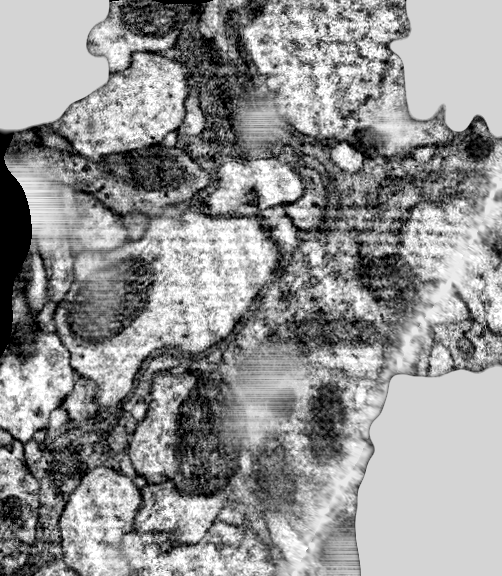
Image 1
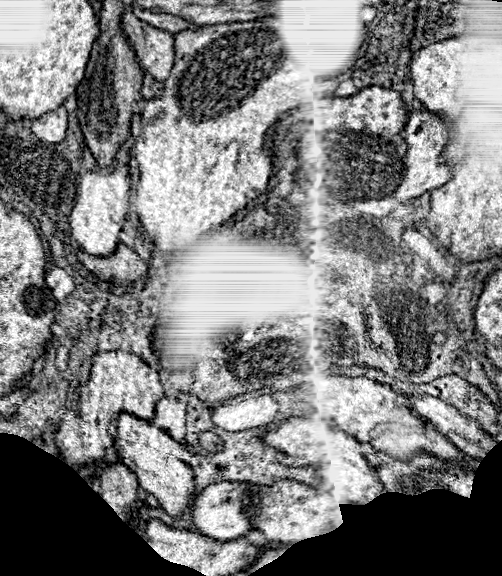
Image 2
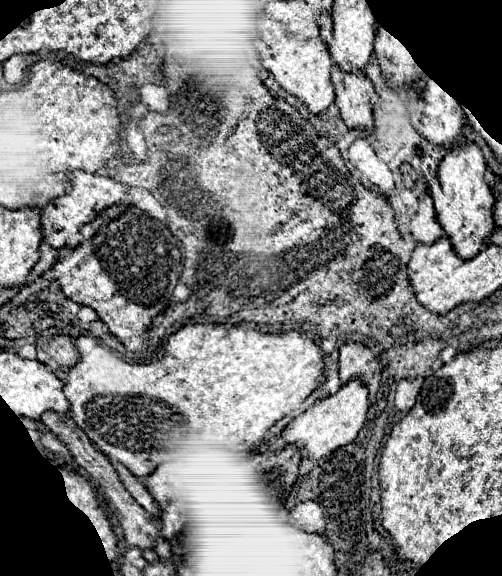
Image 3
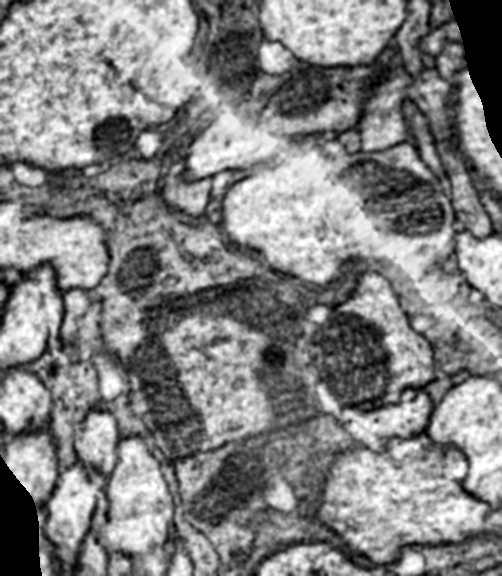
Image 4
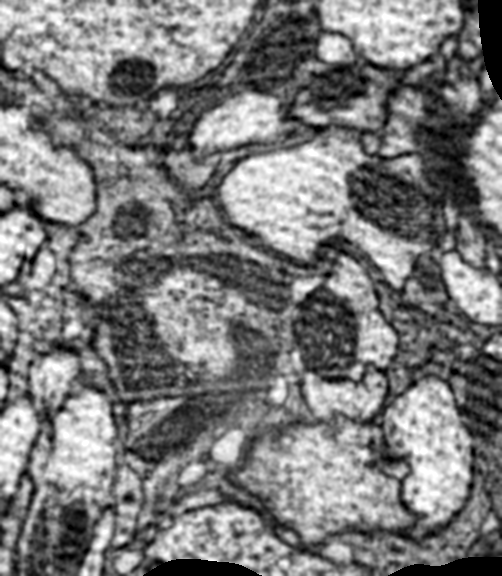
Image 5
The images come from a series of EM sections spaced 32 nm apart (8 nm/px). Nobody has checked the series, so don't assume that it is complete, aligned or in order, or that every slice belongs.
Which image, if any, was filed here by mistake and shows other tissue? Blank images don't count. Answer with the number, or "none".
none

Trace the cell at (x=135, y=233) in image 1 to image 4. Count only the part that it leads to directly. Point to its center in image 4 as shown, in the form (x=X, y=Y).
(x=351, y=139)

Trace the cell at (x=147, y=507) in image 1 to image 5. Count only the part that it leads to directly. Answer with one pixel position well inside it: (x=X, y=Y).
(x=362, y=401)

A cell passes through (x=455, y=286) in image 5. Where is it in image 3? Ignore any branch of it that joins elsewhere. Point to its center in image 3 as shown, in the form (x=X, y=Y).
(x=6, y=384)

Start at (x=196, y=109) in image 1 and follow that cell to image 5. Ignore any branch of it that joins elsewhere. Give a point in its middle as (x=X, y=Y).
(x=334, y=48)

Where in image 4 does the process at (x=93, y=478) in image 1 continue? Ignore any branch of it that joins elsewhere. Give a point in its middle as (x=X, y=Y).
(x=476, y=418)

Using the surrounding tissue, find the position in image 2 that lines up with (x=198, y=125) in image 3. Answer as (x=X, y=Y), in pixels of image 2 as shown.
(x=387, y=297)

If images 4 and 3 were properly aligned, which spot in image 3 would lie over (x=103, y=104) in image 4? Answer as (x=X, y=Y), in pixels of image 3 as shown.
(x=454, y=418)

